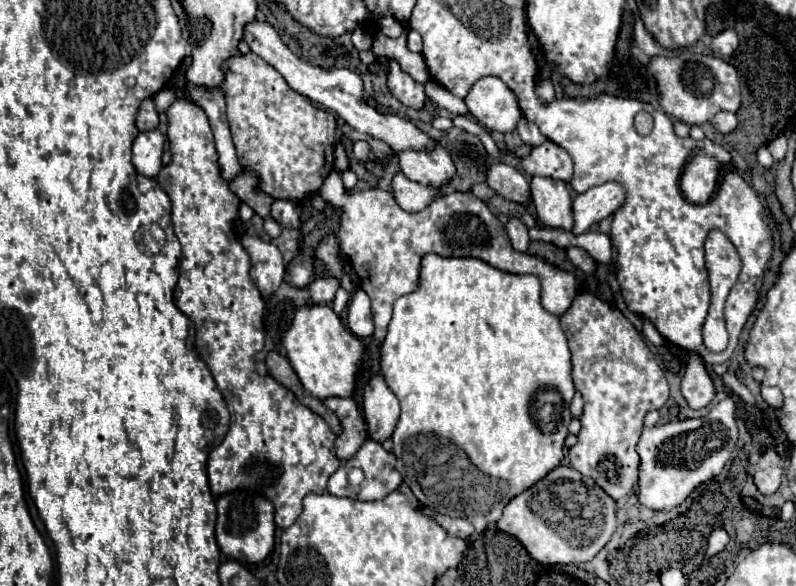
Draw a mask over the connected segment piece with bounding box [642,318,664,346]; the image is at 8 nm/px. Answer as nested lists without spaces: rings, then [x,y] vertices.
[[[642,318],[642,332],[644,332],[644,336],[646,336],[646,340],[650,342],[650,344],[654,344],[654,346],[662,346],[662,336],[660,336],[660,332],[652,326],[652,322],[648,320],[648,318]]]

